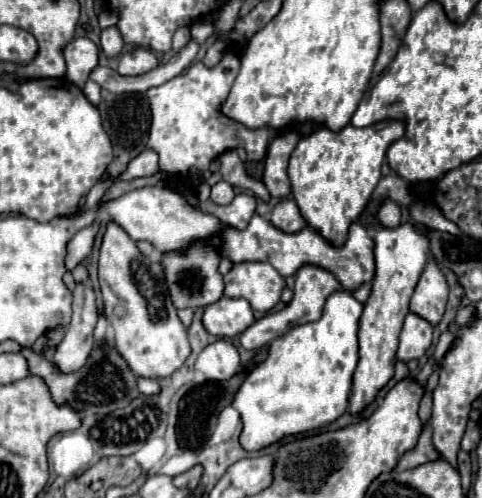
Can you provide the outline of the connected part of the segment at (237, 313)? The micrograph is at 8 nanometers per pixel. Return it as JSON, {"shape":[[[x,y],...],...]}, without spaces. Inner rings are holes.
{"shape":[[[221,297],[203,313],[205,329],[215,337],[241,335],[255,321],[253,309],[245,299]]]}

